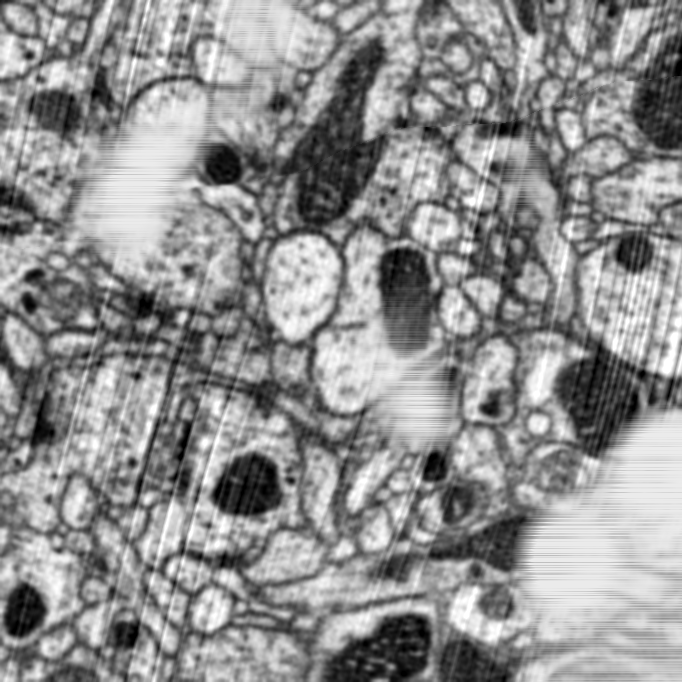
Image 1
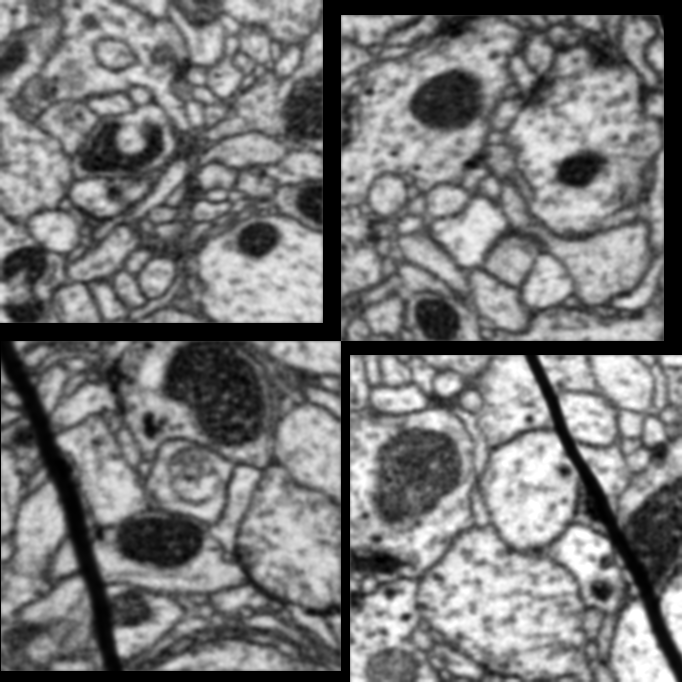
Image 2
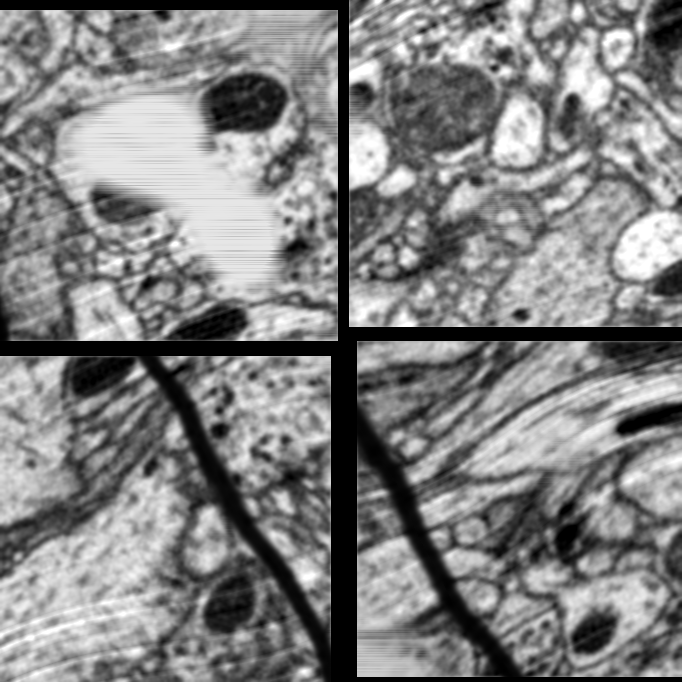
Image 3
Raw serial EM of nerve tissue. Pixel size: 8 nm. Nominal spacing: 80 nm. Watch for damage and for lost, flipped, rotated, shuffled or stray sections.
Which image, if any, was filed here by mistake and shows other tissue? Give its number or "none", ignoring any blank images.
3

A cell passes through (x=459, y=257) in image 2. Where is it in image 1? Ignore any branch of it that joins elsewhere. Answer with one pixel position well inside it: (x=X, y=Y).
(x=162, y=539)

